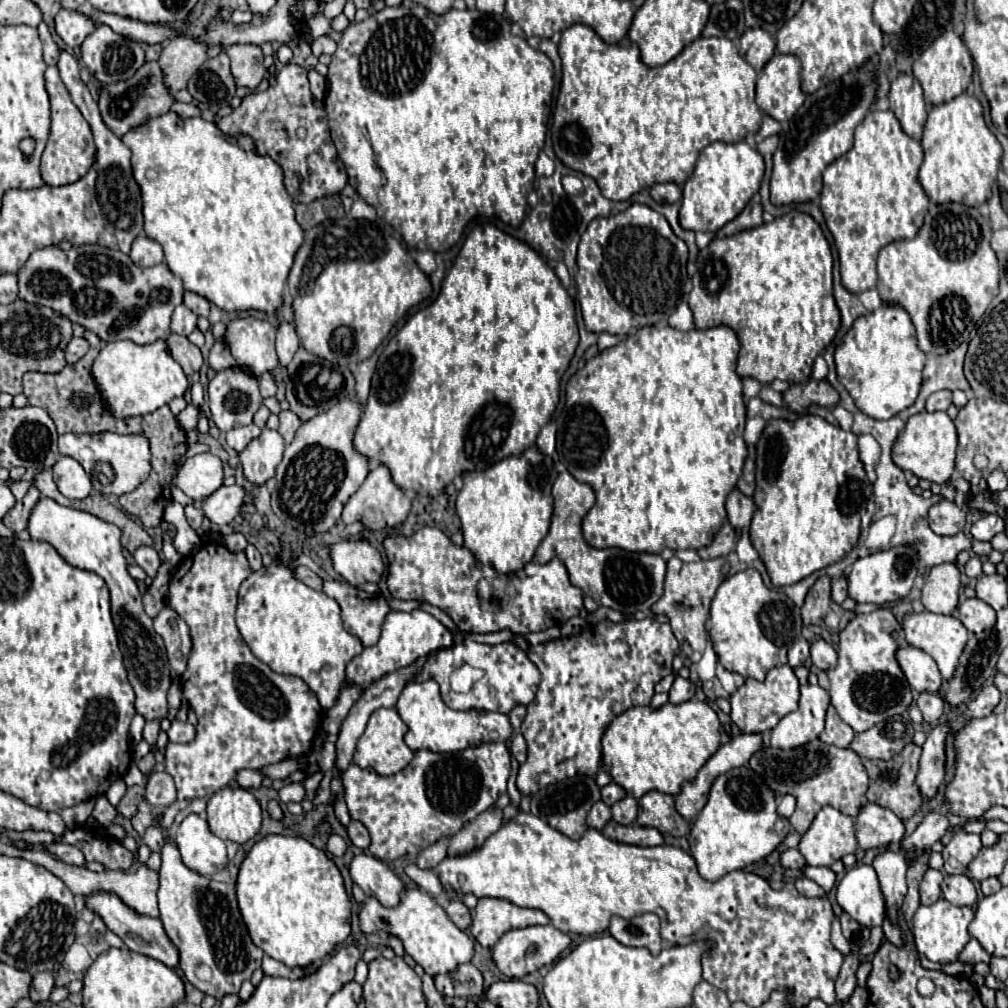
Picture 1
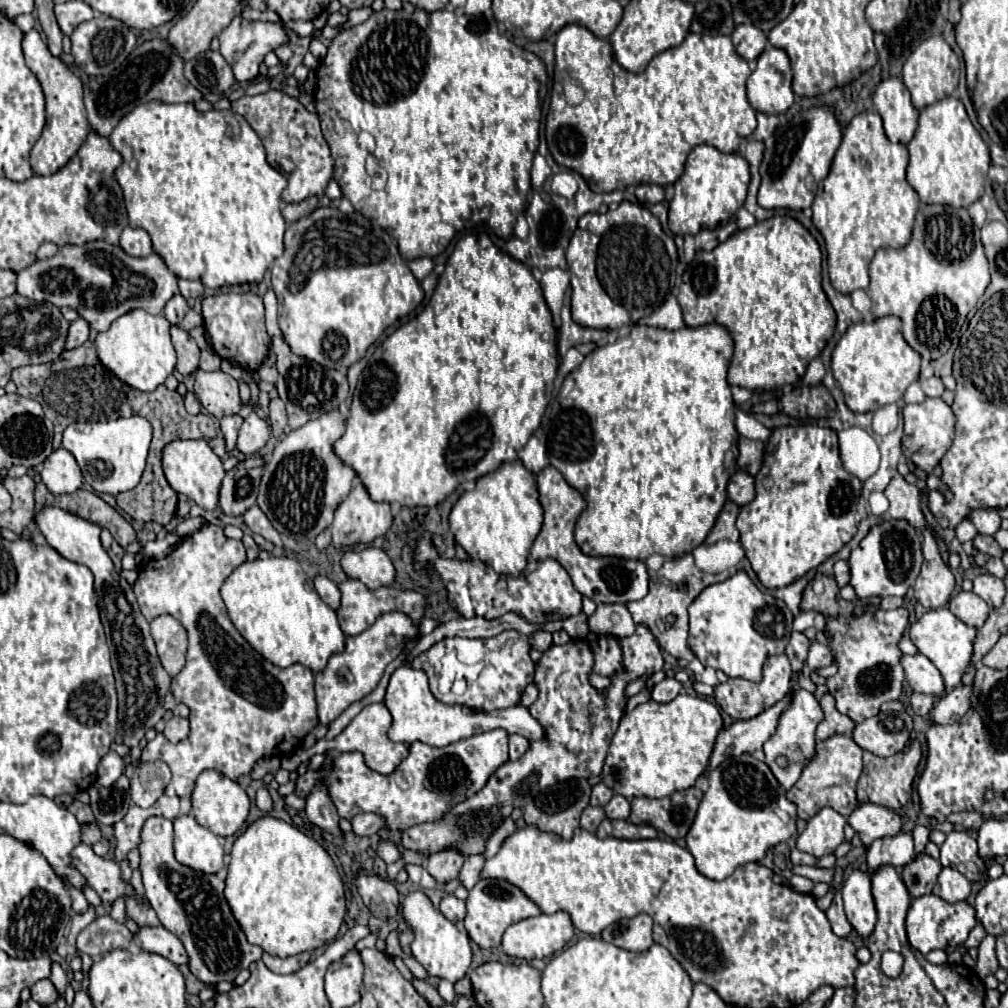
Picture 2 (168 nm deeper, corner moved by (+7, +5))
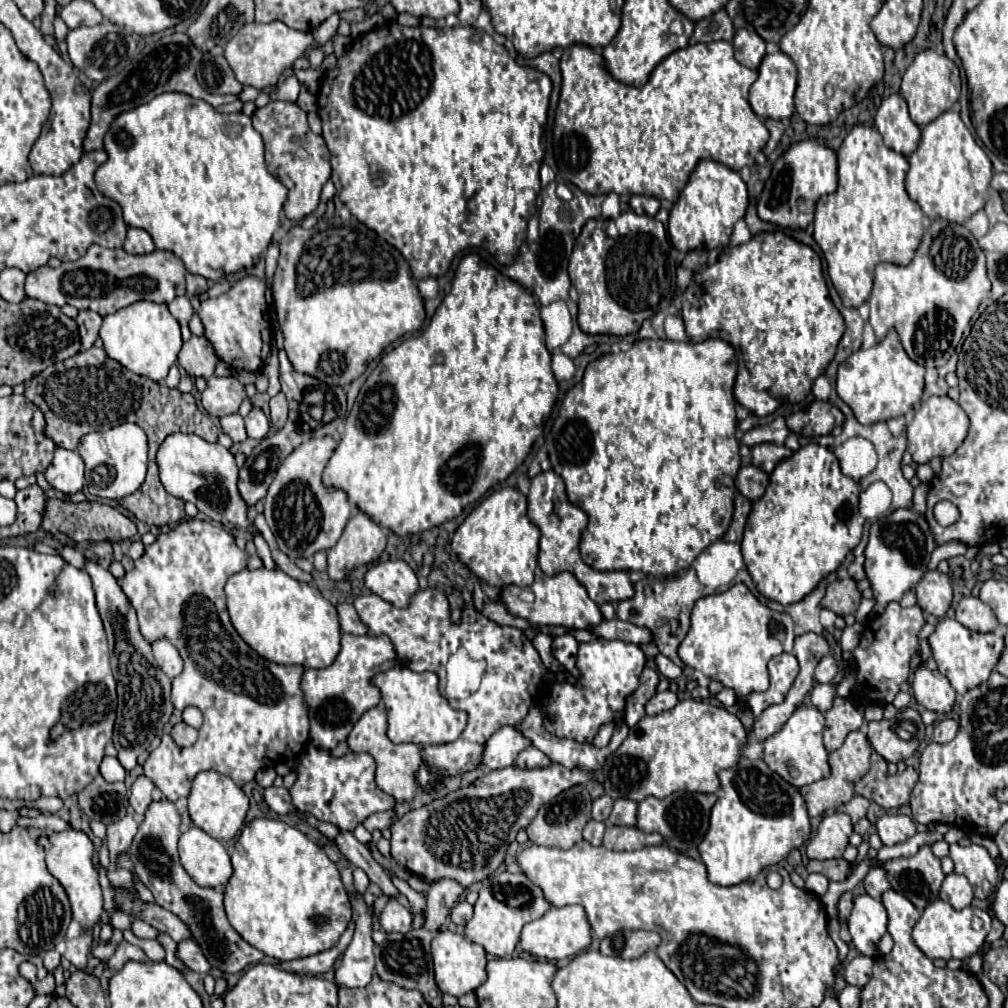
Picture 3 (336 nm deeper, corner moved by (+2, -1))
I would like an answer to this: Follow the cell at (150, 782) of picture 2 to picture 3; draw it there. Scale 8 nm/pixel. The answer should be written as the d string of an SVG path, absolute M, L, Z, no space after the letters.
M145 775L135 779L135 783L131 785L131 795L129 795L129 805L135 809L135 813L143 815L147 811L149 803L153 801L153 797L151 797L153 789L155 789L153 781L147 779Z

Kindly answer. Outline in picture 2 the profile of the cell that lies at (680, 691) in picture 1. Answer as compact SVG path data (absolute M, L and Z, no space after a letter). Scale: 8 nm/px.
M666 677L664 681L660 681L658 685L652 687L652 699L658 703L668 703L676 695L680 695L680 691L682 691L682 683L676 681L674 677Z

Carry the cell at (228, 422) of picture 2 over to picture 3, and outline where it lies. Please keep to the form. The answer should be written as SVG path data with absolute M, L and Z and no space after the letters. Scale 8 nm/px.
M239 413L221 417L221 429L223 429L235 443L243 443L243 441L247 439L245 423L243 423L243 417L241 417Z

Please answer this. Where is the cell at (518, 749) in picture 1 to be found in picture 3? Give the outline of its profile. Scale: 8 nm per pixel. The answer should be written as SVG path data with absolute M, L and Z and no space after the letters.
M527 747L517 757L517 767L521 769L537 769L537 767L547 767L547 765L551 765L551 759L535 747Z

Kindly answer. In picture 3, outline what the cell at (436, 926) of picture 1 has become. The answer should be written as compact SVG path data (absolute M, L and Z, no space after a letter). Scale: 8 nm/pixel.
M449 929L439 931L439 935L431 943L433 949L433 963L435 963L435 981L443 993L461 997L469 991L475 991L485 981L485 967L487 967L487 953L481 945L471 943L459 933Z

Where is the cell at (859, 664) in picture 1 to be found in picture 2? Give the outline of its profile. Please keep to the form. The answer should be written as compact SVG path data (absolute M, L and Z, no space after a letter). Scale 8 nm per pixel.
M892 609L892 611L876 611L850 615L846 621L838 621L838 617L826 619L826 637L830 639L830 647L836 653L836 675L826 679L830 695L836 699L836 709L842 715L848 715L854 723L860 723L868 717L880 713L880 705L888 701L896 701L902 693L904 671L900 665L902 651L898 649L898 639L908 627L908 611Z

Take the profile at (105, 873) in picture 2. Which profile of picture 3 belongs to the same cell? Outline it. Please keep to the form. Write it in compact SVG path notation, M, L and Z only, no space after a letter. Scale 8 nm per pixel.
M115 887L115 893L115 901L121 911L127 911L133 917L141 917L149 925L157 927L161 933L167 933L175 943L191 939L189 927L185 927L185 923L181 923L181 919L177 919L177 915L173 915L171 911L153 903L135 901L135 897L131 893L125 893L121 887Z

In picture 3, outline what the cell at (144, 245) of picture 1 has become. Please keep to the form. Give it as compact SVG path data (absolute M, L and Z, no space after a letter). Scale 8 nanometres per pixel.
M129 227L123 249L125 249L127 253L133 253L133 255L143 255L143 253L151 253L151 251L155 251L155 245L153 245L151 235L149 235L145 229Z

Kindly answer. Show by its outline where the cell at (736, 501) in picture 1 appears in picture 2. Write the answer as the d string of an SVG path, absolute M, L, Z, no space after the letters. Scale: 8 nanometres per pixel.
M736 471L728 481L728 499L740 507L754 499L754 479L744 471Z

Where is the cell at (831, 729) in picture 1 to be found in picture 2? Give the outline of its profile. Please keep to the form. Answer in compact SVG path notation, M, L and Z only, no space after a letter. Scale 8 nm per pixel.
M830 693L824 695L820 699L820 705L822 705L822 711L824 711L824 719L818 725L818 729L816 729L816 737L818 739L828 739L832 735L846 735L846 737L850 737L852 729L854 729L854 721L850 717L846 717L846 715L836 711L834 697Z

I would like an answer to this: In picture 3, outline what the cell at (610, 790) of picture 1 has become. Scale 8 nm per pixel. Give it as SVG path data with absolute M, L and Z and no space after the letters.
M603 795L603 797L595 799L595 801L593 801L593 819L605 823L605 821L609 819L611 807L613 807L613 799L611 799L609 795Z

